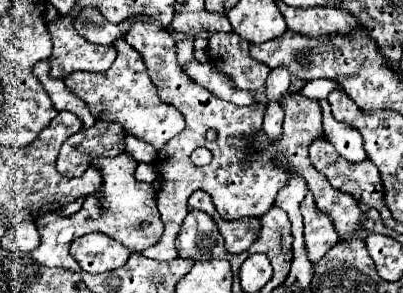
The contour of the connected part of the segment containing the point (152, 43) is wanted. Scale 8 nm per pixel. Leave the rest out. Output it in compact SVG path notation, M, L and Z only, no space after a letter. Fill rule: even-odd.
M135 22L131 24L131 30L129 34L125 36L127 44L133 46L145 66L147 66L147 72L149 72L149 78L151 82L155 84L157 88L157 94L159 98L165 102L165 104L171 104L175 106L183 118L185 118L185 128L183 132L179 132L175 138L171 138L167 142L165 148L161 148L157 152L157 158L153 160L155 164L155 170L157 174L163 178L163 184L159 186L157 190L157 208L159 208L159 214L161 214L161 220L165 222L165 234L163 234L163 240L159 244L155 244L153 248L145 250L145 256L147 258L153 258L153 260L173 260L177 258L177 250L175 250L175 240L177 238L177 232L183 224L183 218L187 216L188 198L195 192L195 190L205 190L209 196L211 196L211 202L215 204L217 212L221 214L221 218L225 220L237 220L237 218L245 218L245 216L261 216L265 214L271 206L273 206L273 200L277 196L277 192L281 190L281 186L285 186L285 182L289 180L289 174L301 174L303 180L307 182L309 186L309 192L313 194L315 198L315 204L321 212L325 212L333 224L335 224L335 230L337 234L347 240L351 238L353 234L361 236L365 230L361 230L359 226L359 216L361 216L361 210L357 206L357 200L345 192L339 192L335 190L329 180L317 172L313 168L313 164L309 162L309 146L313 140L321 138L323 136L323 128L321 128L321 108L319 108L319 102L317 100L311 100L311 98L305 98L301 94L285 94L281 98L281 106L285 112L283 120L283 134L279 138L279 142L269 142L267 134L263 132L263 116L265 116L265 104L263 102L253 102L249 106L235 106L231 102L225 102L225 100L219 100L215 94L211 94L209 90L197 86L185 72L183 68L177 64L177 52L175 52L175 38L169 30L163 30L159 28L157 24L151 24L151 22ZM207 130L215 130L217 132L217 138L213 142L207 142L205 140L205 132ZM199 146L205 146L211 154L213 154L213 160L211 164L207 166L195 166L191 162L191 152Z

